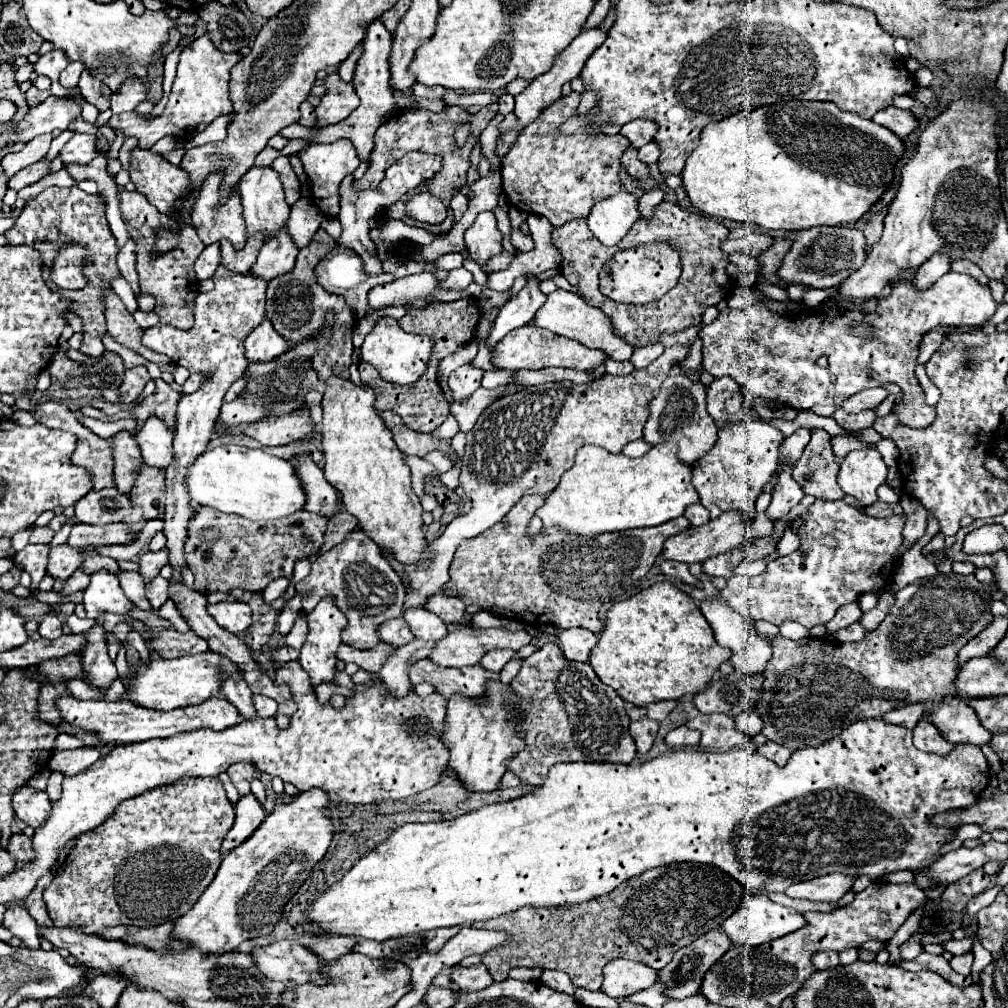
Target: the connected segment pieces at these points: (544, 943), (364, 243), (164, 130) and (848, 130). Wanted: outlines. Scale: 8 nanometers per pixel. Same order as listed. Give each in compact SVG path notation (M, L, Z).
M678 863L666 865L660 869L650 869L632 881L616 887L612 893L596 897L592 901L580 905L562 905L562 907L524 907L516 913L502 915L500 921L506 923L506 931L512 933L508 937L508 945L502 945L496 953L466 957L464 965L486 965L494 981L504 981L508 971L514 967L540 967L540 969L556 969L564 971L576 987L584 987L590 991L600 989L602 967L614 959L624 957L638 963L644 963L652 969L664 967L672 955L680 949L696 941L696 937L716 929L724 919L728 919L744 899L746 891L736 879L726 875L722 869L712 865L696 865L696 863Z
M410 151L406 153L402 159L398 159L394 165L390 165L384 171L384 179L380 181L380 185L376 189L364 189L364 191L356 191L354 187L354 177L348 175L344 177L344 181L340 183L340 213L338 219L342 223L342 235L340 235L340 245L348 245L350 249L356 249L356 253L360 253L360 257L364 257L366 269L368 273L382 273L382 263L374 257L376 247L370 241L368 233L368 221L384 211L384 207L390 207L392 203L396 203L402 195L406 195L408 191L412 191L420 181L424 179L432 179L438 171L442 169L442 155L432 155L432 153L422 153L422 151Z
M204 33L180 53L178 75L174 79L170 99L162 115L146 117L146 115L138 115L136 111L132 111L132 113L122 113L122 115L112 115L108 125L114 127L116 131L122 131L124 137L136 137L140 141L140 149L150 149L162 137L176 137L182 141L190 141L196 133L204 131L206 125L210 125L218 115L232 111L232 101L228 95L230 69L240 59L242 55L238 51L224 53L216 49L208 33Z
M792 101L790 105L778 103L778 105L764 105L754 111L738 111L724 121L712 121L704 127L700 145L692 151L692 155L686 161L686 167L682 171L682 187L698 211L710 217L718 219L730 219L730 221L740 221L740 223L756 223L764 229L774 229L774 231L802 231L810 229L816 225L844 225L844 223L856 223L884 193L884 189L890 185L894 177L894 165L902 157L904 145L900 137L896 137L892 131L886 127L876 125L874 121L868 121L864 117L858 117L856 113L846 113L840 111L834 103L820 103L820 101Z

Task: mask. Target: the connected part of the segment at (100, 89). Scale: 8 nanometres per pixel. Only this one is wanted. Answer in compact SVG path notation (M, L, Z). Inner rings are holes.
M84 69L84 71L82 71L82 77L80 77L80 81L78 81L78 87L80 87L82 97L84 97L88 103L96 105L98 111L110 109L112 91L110 91L100 79L96 79L96 77L90 73L90 69Z

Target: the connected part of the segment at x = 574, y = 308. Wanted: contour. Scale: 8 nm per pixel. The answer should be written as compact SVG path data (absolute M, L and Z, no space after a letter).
M556 289L554 293L548 295L546 303L534 315L534 325L542 327L542 329L548 329L556 335L576 339L576 341L584 343L586 347L602 349L604 353L608 353L608 357L612 357L616 361L626 361L632 355L632 345L628 345L624 339L620 339L612 333L610 319L600 309L590 307L582 297L578 297L576 293L564 291L564 289Z

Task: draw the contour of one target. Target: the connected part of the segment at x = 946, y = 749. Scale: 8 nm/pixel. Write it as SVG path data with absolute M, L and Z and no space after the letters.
M920 719L918 725L914 727L914 745L920 749L920 751L926 751L926 753L934 753L934 755L940 755L940 757L946 757L956 745L948 743L940 733L938 729L926 721L926 719Z

